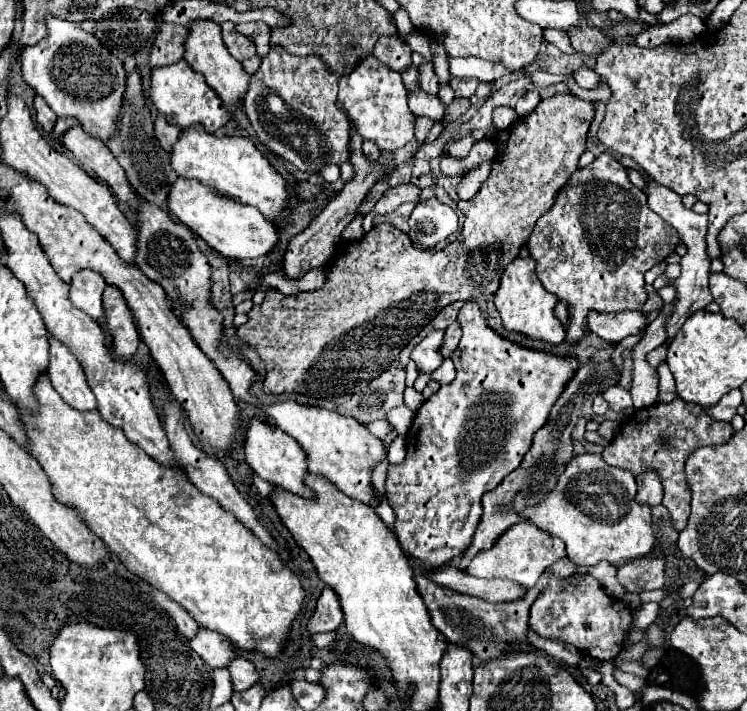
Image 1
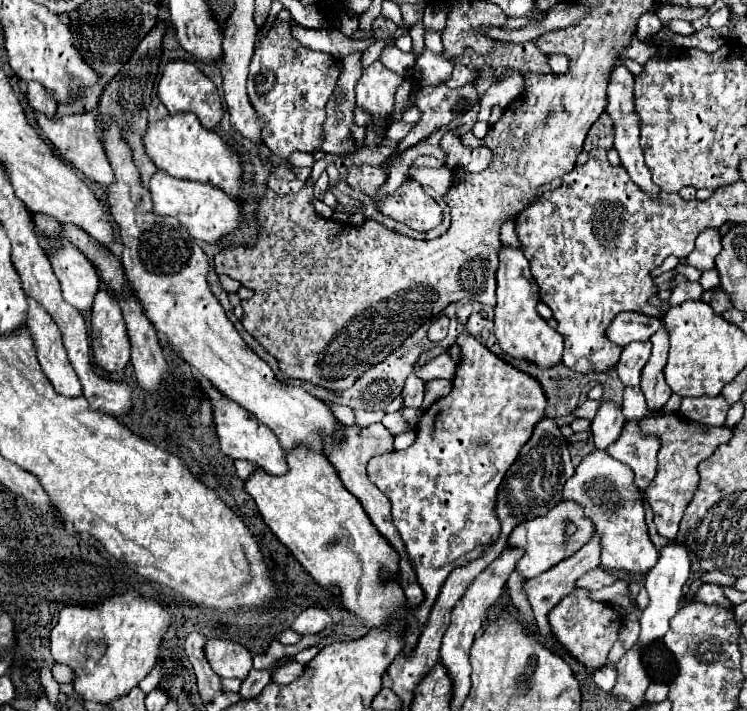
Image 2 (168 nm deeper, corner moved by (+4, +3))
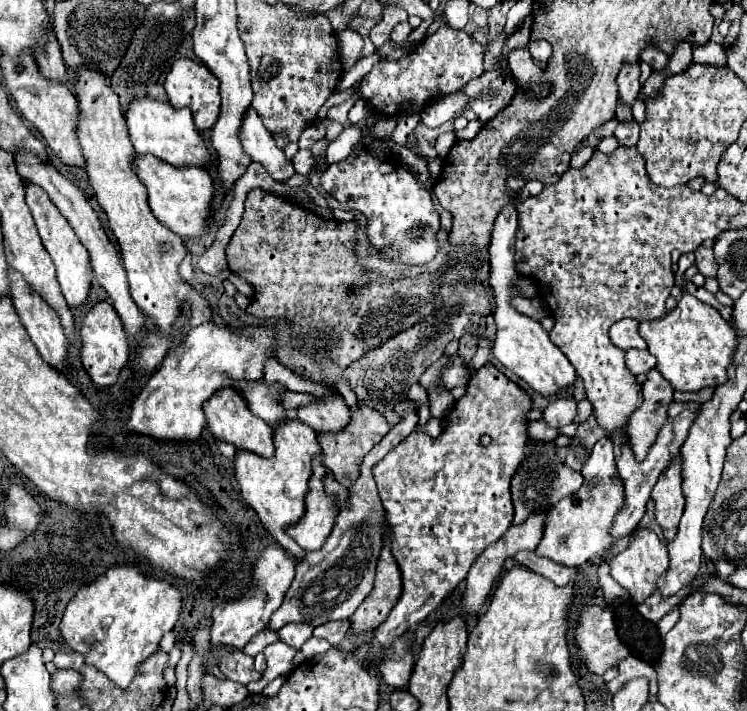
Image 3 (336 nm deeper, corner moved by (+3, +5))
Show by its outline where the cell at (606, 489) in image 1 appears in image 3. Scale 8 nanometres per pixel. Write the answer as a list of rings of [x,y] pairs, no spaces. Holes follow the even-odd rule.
[[[633,530],[631,546],[611,560],[611,576],[629,592],[633,602],[641,604],[657,590],[657,576],[661,576],[669,568],[669,552],[667,544],[657,538],[651,530]]]

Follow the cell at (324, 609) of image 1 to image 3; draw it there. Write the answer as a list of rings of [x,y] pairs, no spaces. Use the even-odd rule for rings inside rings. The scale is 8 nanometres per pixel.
[[[285,624],[279,632],[279,640],[295,650],[299,650],[313,634],[313,626],[309,624]]]

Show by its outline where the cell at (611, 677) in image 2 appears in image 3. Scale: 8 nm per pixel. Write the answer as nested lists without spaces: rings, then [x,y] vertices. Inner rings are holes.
[[[631,654],[620,662],[618,672],[619,675],[617,678],[615,678],[615,680],[611,680],[607,685],[607,689],[611,690],[613,694],[617,694],[625,682],[635,677],[644,676],[649,680],[649,682],[651,682],[651,686],[655,686],[655,678],[657,678],[655,670],[653,670],[647,662],[643,662]]]

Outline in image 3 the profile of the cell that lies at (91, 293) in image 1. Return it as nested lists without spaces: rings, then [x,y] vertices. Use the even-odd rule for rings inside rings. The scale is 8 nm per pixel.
[[[27,184],[27,204],[31,208],[31,214],[35,218],[37,230],[41,234],[43,246],[49,252],[55,268],[57,268],[57,282],[61,286],[61,294],[65,296],[69,306],[79,306],[83,304],[83,300],[87,298],[89,286],[91,286],[91,274],[89,274],[89,254],[85,250],[85,246],[79,242],[79,238],[75,236],[73,228],[69,226],[69,222],[65,220],[65,216],[61,216],[61,212],[57,212],[55,204],[49,200],[47,192],[41,186],[35,184]]]

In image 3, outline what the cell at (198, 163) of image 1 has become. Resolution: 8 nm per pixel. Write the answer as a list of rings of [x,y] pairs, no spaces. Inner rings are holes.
[[[149,96],[133,100],[125,112],[131,144],[137,154],[153,154],[173,166],[205,166],[209,162],[209,150],[193,124],[189,108],[175,110],[169,102],[153,100]]]

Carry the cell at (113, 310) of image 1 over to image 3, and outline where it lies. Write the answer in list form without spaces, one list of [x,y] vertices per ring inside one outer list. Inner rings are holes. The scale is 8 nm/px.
[[[99,302],[95,308],[91,308],[81,324],[81,364],[91,376],[93,384],[97,388],[113,386],[119,378],[119,372],[129,360],[129,342],[123,332],[121,318],[117,316],[115,308],[107,302]]]

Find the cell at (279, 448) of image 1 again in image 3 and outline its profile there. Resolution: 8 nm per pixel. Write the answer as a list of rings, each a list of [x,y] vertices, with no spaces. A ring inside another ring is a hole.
[[[233,386],[219,388],[203,404],[203,412],[205,412],[205,418],[207,418],[207,426],[209,426],[209,430],[215,438],[231,442],[237,448],[255,452],[255,454],[265,456],[265,458],[273,456],[273,452],[275,452],[275,448],[273,448],[273,428],[269,428],[269,424],[265,424],[265,420],[261,420],[259,416],[251,414],[251,410],[245,402],[245,396],[237,388],[233,388]]]

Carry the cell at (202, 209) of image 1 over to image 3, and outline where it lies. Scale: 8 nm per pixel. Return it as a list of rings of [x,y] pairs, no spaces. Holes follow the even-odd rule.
[[[135,154],[133,168],[147,188],[149,196],[147,204],[151,212],[163,226],[167,226],[179,236],[201,236],[209,230],[207,218],[209,218],[209,202],[213,196],[213,182],[203,168],[197,166],[177,168],[151,154]]]

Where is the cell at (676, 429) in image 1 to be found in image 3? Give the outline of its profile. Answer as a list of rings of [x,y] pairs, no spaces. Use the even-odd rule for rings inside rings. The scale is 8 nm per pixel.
[[[677,456],[675,464],[671,464],[663,476],[659,478],[659,482],[655,484],[651,498],[655,502],[657,508],[657,522],[663,528],[665,540],[673,540],[673,536],[677,534],[677,526],[683,514],[683,506],[685,506],[685,498],[681,494],[681,458]]]

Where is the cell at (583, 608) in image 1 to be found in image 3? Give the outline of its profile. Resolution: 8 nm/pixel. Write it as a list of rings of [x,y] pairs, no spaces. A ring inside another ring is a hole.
[[[583,608],[575,636],[587,668],[599,676],[603,676],[609,668],[617,668],[619,662],[629,654],[629,650],[619,642],[613,612],[609,608]]]

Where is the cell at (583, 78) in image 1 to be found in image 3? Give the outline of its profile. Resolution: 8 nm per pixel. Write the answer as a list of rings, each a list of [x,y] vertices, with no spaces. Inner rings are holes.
[[[531,40],[529,42],[529,52],[531,52],[531,58],[537,60],[537,62],[547,62],[549,56],[551,56],[551,46],[549,42],[545,40]]]

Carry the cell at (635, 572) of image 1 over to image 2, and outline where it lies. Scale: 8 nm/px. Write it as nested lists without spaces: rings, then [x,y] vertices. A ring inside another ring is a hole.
[[[596,568],[596,570],[590,570],[588,574],[584,574],[582,578],[578,578],[576,586],[582,586],[582,588],[588,588],[588,590],[602,590],[610,584],[614,584],[618,580],[616,574],[604,570],[604,568]]]

